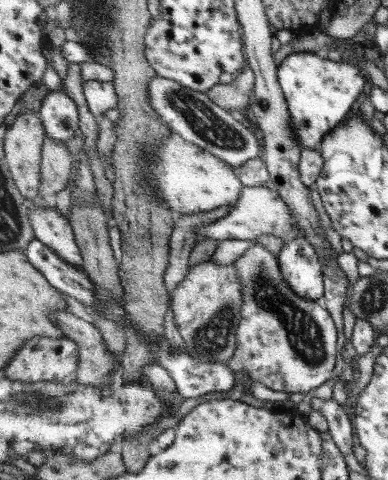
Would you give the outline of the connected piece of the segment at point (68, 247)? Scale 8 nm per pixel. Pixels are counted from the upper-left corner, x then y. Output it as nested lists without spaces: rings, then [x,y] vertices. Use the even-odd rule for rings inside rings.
[[[34,207],[31,222],[36,238],[55,250],[70,265],[85,269],[84,256],[70,218],[60,214],[55,207]]]

